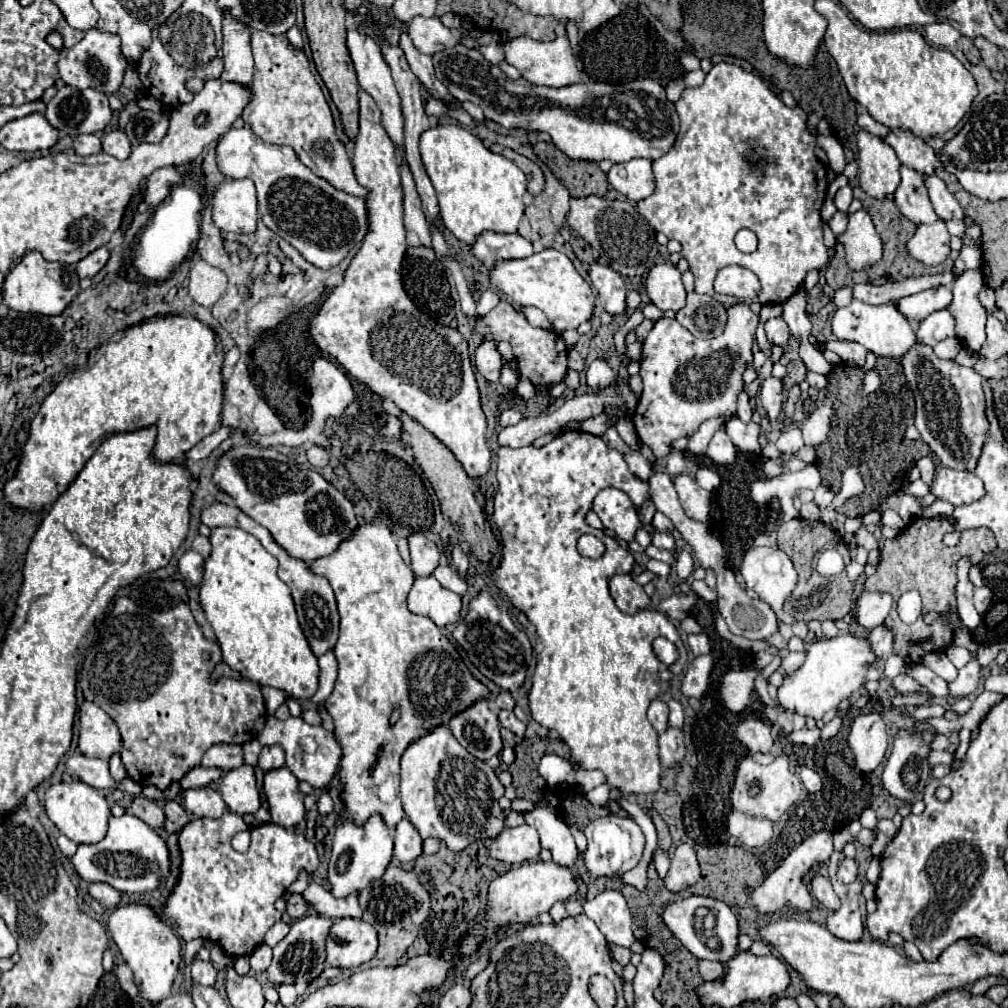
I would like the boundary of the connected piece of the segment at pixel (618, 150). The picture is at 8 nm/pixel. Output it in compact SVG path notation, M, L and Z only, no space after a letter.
M461 41L455 47L447 47L445 51L435 53L433 65L435 65L435 75L439 77L439 81L443 81L443 85L447 85L447 89L451 89L455 97L459 97L459 101L471 101L479 105L487 119L501 123L503 127L547 131L553 143L571 159L585 159L595 163L609 159L613 163L623 163L637 157L645 157L655 161L673 147L679 133L679 115L675 111L675 103L665 97L665 89L653 79L635 79L625 85L589 81L589 83L577 83L577 85L567 85L559 89L537 87L525 81L523 77L515 81L507 79L505 73L497 65L491 65L477 47L469 49Z

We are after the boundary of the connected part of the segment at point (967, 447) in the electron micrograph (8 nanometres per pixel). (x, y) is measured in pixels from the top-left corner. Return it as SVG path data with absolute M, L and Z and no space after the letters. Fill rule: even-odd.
M915 343L901 359L897 359L897 363L903 365L905 379L915 393L915 427L919 429L923 441L941 459L941 465L973 471L989 431L981 389L983 377L973 367L939 359L933 349L923 343Z

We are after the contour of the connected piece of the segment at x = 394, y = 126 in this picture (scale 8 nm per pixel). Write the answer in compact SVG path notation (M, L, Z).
M349 29L349 31L347 31L347 47L349 47L351 59L353 59L353 65L355 65L355 71L357 71L357 79L359 79L361 89L365 89L365 91L375 99L377 107L381 109L381 125L383 125L383 129L387 131L387 135L391 137L391 141L395 143L395 147L403 151L405 135L403 135L401 97L399 97L399 93L397 93L395 85L393 85L391 69L389 69L389 65L383 61L381 49L375 45L375 41L373 41L371 37L363 37L357 29Z

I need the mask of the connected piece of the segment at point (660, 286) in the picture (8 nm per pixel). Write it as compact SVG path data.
M673 263L655 265L647 275L647 293L661 311L679 311L685 305L681 273Z

